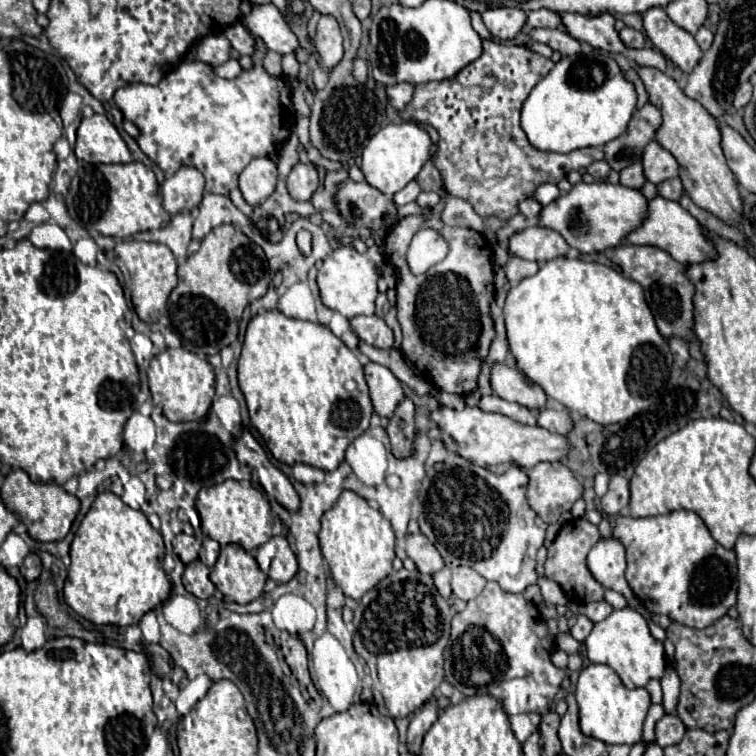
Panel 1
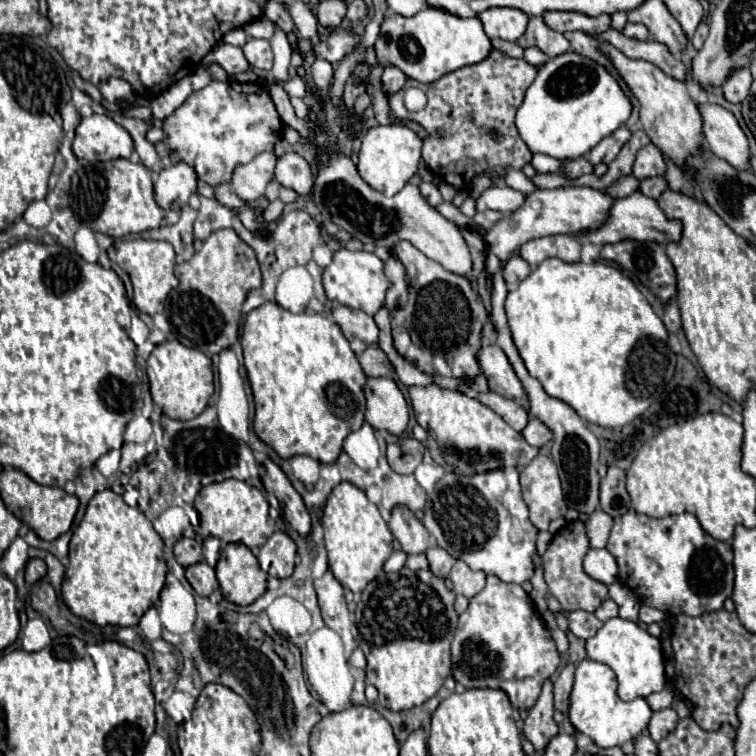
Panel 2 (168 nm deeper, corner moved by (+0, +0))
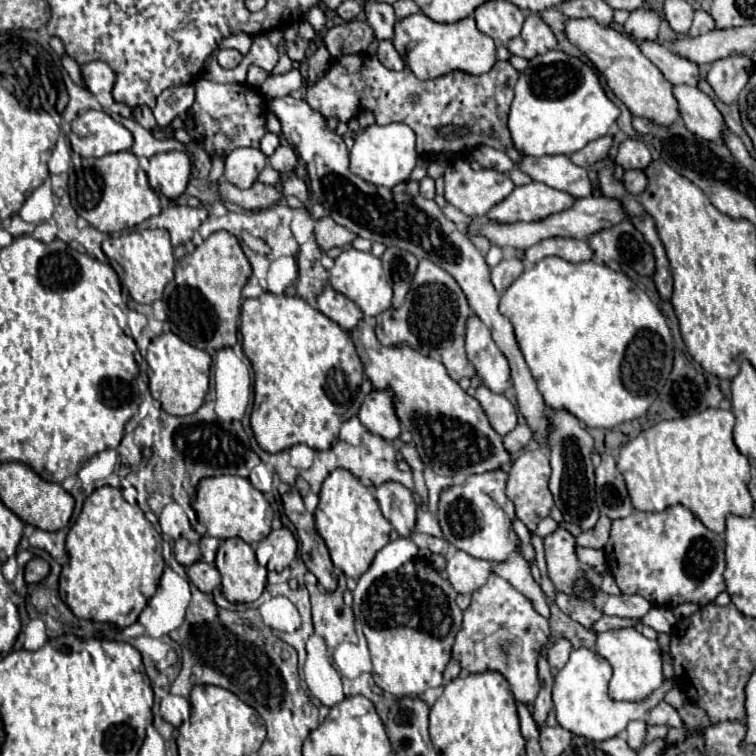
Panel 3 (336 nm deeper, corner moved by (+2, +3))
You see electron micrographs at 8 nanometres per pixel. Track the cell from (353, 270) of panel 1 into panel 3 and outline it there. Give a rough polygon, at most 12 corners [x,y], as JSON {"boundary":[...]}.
{"boundary":[[343,251],[329,285],[367,317],[391,307],[381,259]]}

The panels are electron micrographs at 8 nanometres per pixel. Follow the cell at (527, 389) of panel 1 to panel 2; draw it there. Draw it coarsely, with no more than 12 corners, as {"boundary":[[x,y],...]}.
{"boundary":[[497,344],[477,352],[481,372],[493,390],[511,400],[525,390]]}

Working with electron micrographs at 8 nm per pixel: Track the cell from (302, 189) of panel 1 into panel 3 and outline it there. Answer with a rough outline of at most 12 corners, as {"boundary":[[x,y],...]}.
{"boundary":[[289,145],[277,147],[269,165],[281,175],[297,167],[297,153]]}

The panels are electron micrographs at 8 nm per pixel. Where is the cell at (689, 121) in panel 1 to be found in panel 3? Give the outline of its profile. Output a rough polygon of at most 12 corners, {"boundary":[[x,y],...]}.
{"boundary":[[567,19],[567,39],[635,117],[681,119],[673,85],[627,35]]}

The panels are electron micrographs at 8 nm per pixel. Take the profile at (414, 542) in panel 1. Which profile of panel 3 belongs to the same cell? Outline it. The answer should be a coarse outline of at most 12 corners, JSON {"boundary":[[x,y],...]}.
{"boundary":[[399,483],[375,487],[383,517],[399,537],[417,525],[413,493]]}

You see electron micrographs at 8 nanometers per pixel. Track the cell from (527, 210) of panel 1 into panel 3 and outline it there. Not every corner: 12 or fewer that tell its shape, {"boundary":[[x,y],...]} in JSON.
{"boundary":[[467,159],[445,169],[445,199],[485,217],[515,189],[505,173],[473,171]]}

